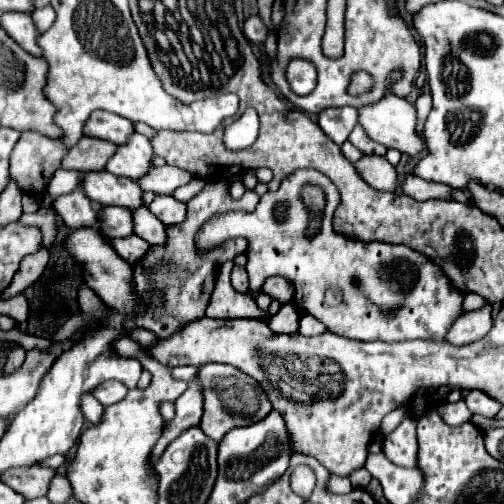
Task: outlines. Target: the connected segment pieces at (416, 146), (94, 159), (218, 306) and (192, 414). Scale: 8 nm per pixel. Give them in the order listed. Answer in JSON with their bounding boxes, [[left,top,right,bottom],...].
[[358,95,426,157],[62,137,118,173],[205,261,270,323],[150,383,204,461]]

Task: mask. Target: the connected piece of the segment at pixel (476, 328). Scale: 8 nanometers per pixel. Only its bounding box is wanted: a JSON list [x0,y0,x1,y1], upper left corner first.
[446,305,492,345]

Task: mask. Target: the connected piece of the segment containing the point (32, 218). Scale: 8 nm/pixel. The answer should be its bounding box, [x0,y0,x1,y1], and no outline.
[20,207,56,251]

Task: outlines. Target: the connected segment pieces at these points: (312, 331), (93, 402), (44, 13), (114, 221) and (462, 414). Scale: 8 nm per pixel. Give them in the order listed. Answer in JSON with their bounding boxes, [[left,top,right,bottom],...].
[[298,315,326,335],[82,395,104,425],[32,5,56,33],[102,207,134,237],[436,401,472,425]]

